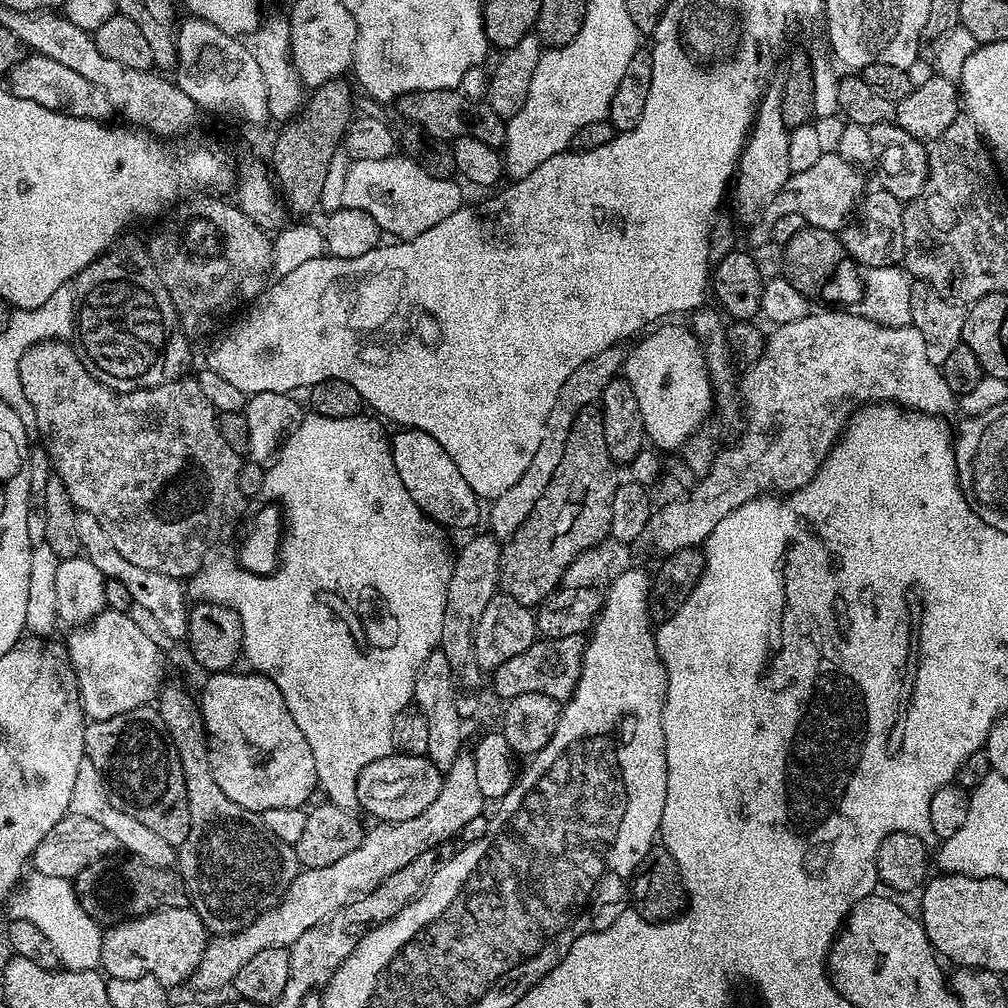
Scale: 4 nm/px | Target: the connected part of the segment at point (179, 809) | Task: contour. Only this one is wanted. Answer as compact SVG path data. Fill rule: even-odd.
M155 707L135 708L114 718L91 721L84 730L84 750L104 776L119 808L173 846L183 844L190 834L190 806L182 762Z

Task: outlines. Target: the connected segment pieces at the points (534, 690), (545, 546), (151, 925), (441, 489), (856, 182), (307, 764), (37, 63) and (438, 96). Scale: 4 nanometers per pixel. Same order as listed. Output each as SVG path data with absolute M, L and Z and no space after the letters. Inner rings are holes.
M584 636L553 640L537 639L535 644L522 650L522 654L514 654L514 658L502 662L502 666L498 666L490 673L492 688L504 702L518 698L518 694L546 694L546 698L567 702L571 700L580 681L585 643Z
M587 404L585 408L582 410L578 410L578 414L574 418L574 422L570 426L570 438L566 438L566 450L562 450L562 462L558 462L558 470L554 470L554 478L550 478L550 486L546 486L546 490L542 490L542 498L538 498L538 503L534 505L534 510L530 510L530 518L526 518L526 522L522 522L522 526L520 529L512 535L511 540L507 541L503 545L501 554L500 554L500 588L502 589L503 595L509 596L510 598L514 598L518 602L522 602L523 604L527 604L529 606L539 606L543 604L544 599L546 599L553 590L560 587L563 579L564 579L564 571L570 566L570 562L574 562L574 558L578 558L578 554L582 554L586 550L590 550L591 548L595 548L597 546L603 545L603 540L606 541L610 536L610 510L614 507L614 494L616 493L616 488L620 483L622 483L621 477L616 477L616 471L618 471L618 465L615 460L613 460L612 455L610 454L610 450L606 446L606 434L604 433L604 413L601 411L596 404Z
M191 907L158 909L134 920L122 920L103 933L100 968L113 980L153 976L165 986L180 984L183 980L185 983L202 962L209 939L209 930Z
M405 428L393 431L390 436L392 445L392 457L394 466L398 470L398 478L402 478L402 486L406 486L406 494L414 498L424 515L431 518L441 529L447 528L472 528L476 523L481 523L482 507L481 501L470 490L466 478L458 474L458 466L450 462L450 454L417 428Z
M826 152L822 158L818 158L818 162L814 162L814 166L793 172L784 189L774 194L774 202L764 208L762 220L765 220L765 224L756 222L751 225L753 242L767 245L772 235L771 225L778 222L782 214L802 214L807 227L825 228L839 233L849 223L865 195L864 176L860 172L863 171L857 165L846 162L846 158L842 158L839 152Z
M255 670L240 671L211 673L204 689L198 692L202 718L208 731L208 750L212 758L214 778L218 781L218 786L222 786L226 798L238 802L238 806L246 806L246 810L251 812L263 814L266 810L304 808L312 791L315 793L318 788L314 754L310 754L310 745L302 730L298 730L298 722L290 718L286 698L282 698L282 690L278 690L275 682Z
M25 55L24 60L8 72L6 87L18 98L26 98L26 102L38 102L38 106L46 110L64 112L68 116L104 122L109 119L107 116L113 115L114 112L112 103L102 90L98 90L98 86L94 86L94 82L82 78L78 70L70 70L69 67L54 62L54 58Z
M459 89L412 91L395 101L394 108L411 125L422 127L432 137L445 142L472 136L495 149L503 147L507 123L486 102L473 100Z

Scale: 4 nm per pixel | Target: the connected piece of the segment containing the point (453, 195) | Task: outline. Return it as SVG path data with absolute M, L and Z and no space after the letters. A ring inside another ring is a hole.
M393 154L385 159L355 160L349 165L346 181L344 181L343 207L370 214L385 235L392 234L394 236L391 237L398 240L412 239L430 230L431 227L463 207L462 190L454 181L455 179L452 178L434 178L432 174L428 174L426 170L403 154Z

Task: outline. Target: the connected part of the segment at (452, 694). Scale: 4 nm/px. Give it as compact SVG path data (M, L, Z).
M439 650L431 652L418 670L412 699L415 707L426 718L426 726L430 730L427 758L441 774L448 772L450 766L454 766L454 758L458 758L466 748L464 744L466 720L458 714L457 691L456 679L450 670L446 654Z

